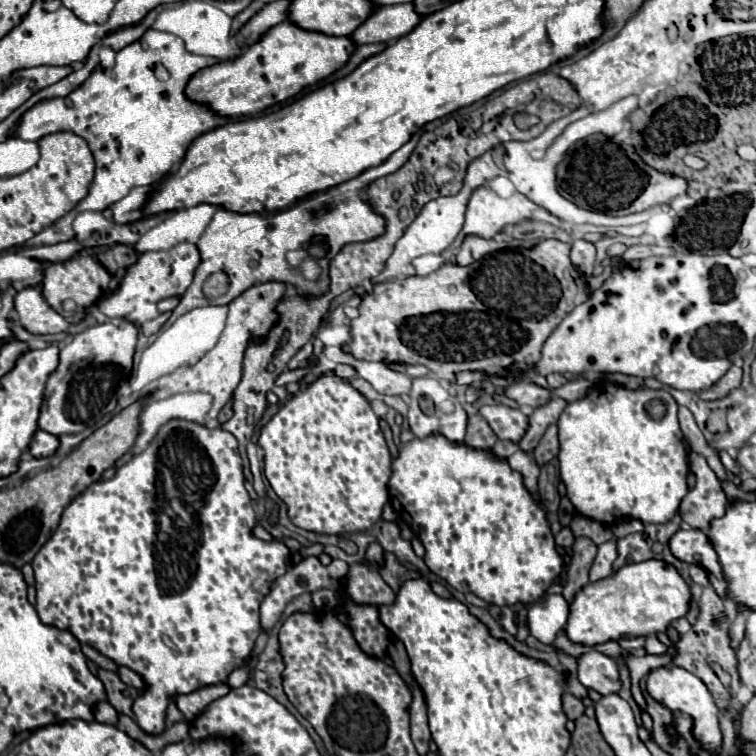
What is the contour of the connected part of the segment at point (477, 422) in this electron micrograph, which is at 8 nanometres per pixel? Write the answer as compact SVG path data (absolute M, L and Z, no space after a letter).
M479 414L468 419L468 432L466 432L466 440L464 440L468 446L490 450L496 440L498 440L496 434L492 434L492 428Z

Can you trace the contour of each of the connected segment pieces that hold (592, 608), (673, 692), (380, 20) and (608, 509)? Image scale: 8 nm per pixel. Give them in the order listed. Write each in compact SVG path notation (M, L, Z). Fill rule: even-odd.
M664 560L628 564L612 576L584 586L576 594L570 606L566 634L572 642L586 646L604 644L608 640L658 634L664 632L674 620L686 616L690 598L690 582L686 582L672 564L666 564Z
M664 666L664 668L652 670L648 674L648 692L658 702L662 702L668 710L672 710L672 712L678 710L682 714L688 714L694 720L692 734L700 742L702 750L706 750L710 754L718 754L722 750L722 730L720 730L722 712L720 712L714 696L710 694L710 690L704 686L704 682L698 676L694 676L688 670L678 668L678 666Z
M412 2L400 6L378 6L374 14L350 36L356 44L370 42L392 42L410 34L420 24L420 14L416 14Z
M600 384L588 396L568 404L558 420L560 430L560 476L566 484L566 494L574 508L602 524L612 524L622 516L636 518L644 524L662 524L668 522L682 498L688 492L686 474L688 474L688 448L686 440L680 434L678 426L678 404L666 390L638 388L628 390L618 384ZM652 398L662 398L668 406L666 418L652 420L646 412L646 404Z

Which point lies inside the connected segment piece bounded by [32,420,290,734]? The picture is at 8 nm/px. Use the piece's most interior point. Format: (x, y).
(156, 568)

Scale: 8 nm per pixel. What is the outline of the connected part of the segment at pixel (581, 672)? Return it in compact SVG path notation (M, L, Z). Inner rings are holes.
M592 650L578 658L578 678L586 688L606 694L616 694L622 688L620 670L614 658Z

